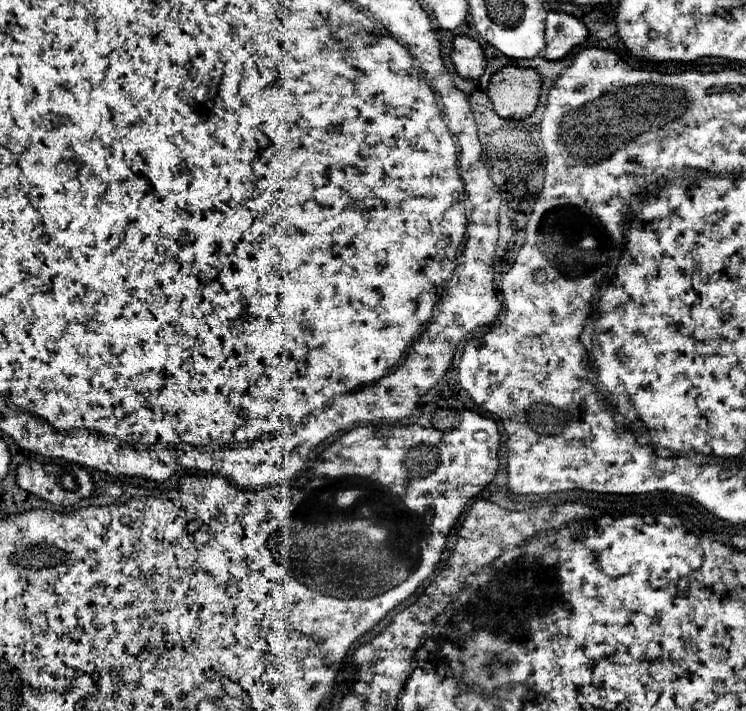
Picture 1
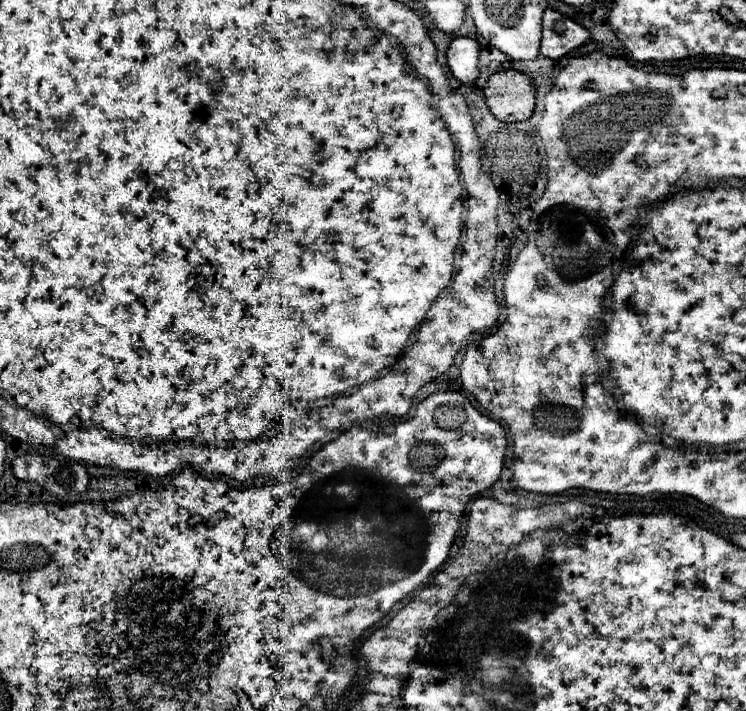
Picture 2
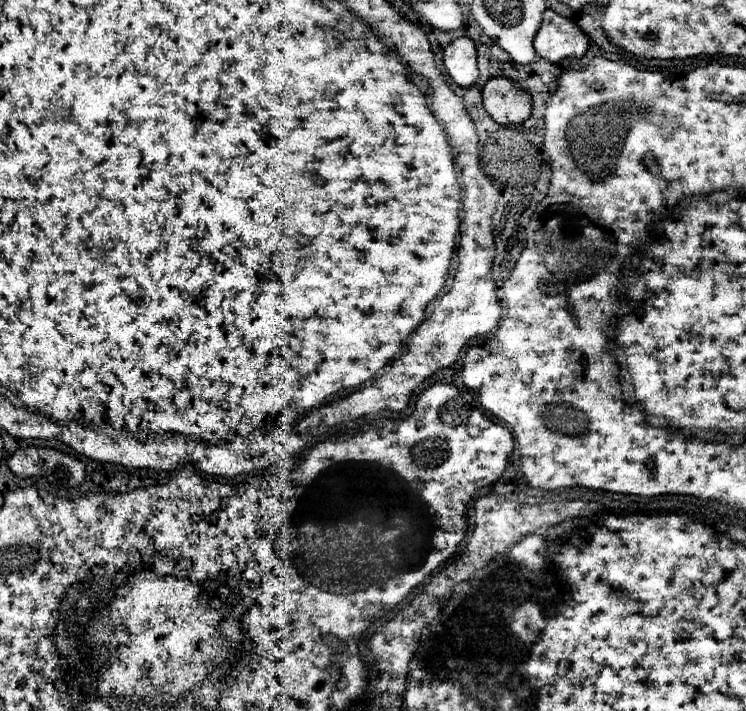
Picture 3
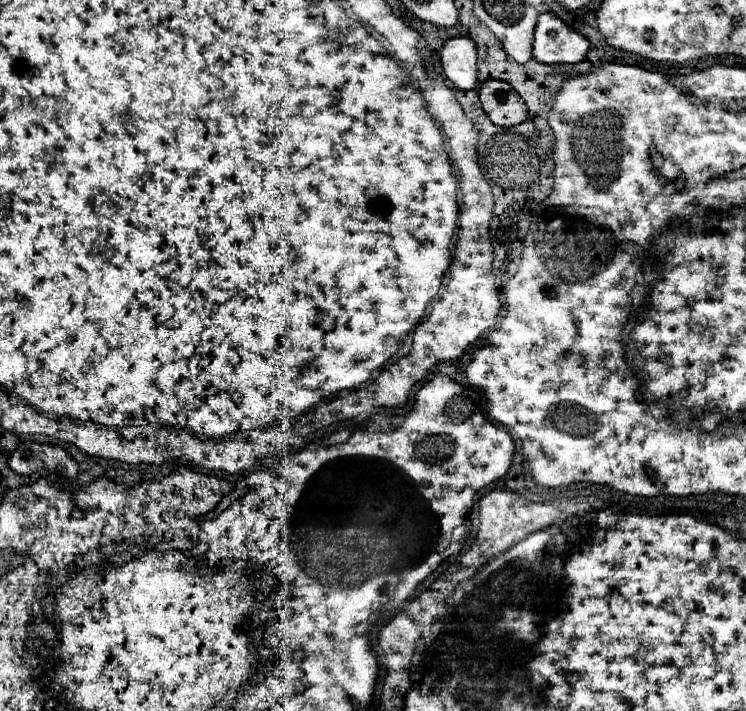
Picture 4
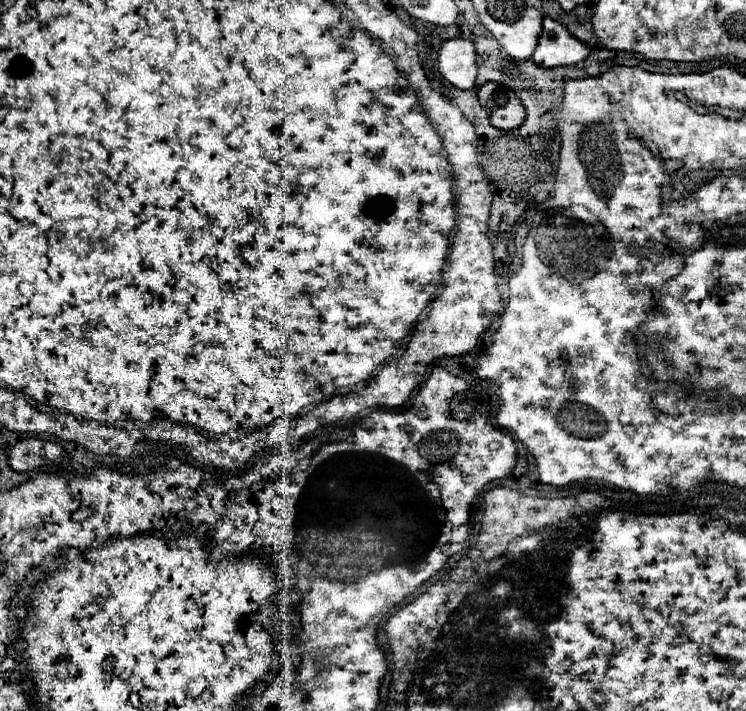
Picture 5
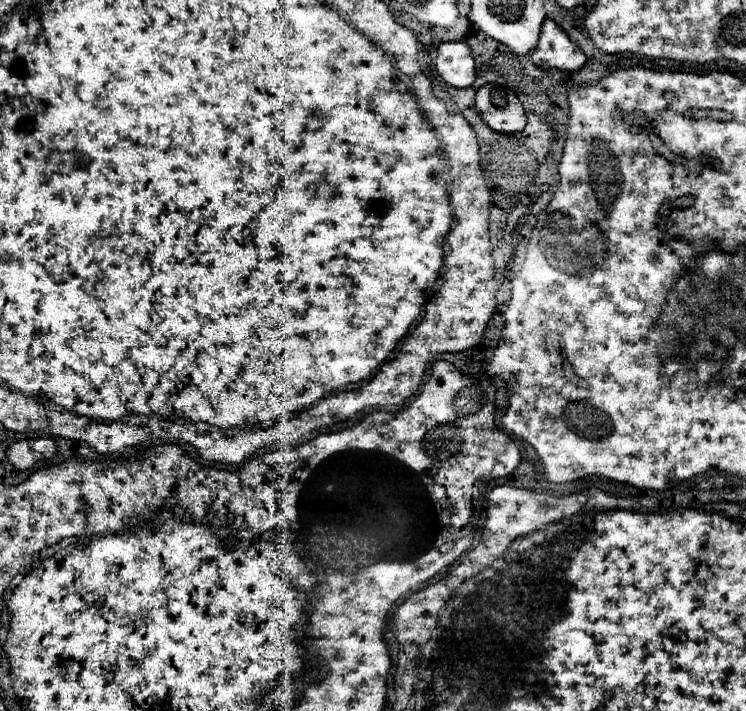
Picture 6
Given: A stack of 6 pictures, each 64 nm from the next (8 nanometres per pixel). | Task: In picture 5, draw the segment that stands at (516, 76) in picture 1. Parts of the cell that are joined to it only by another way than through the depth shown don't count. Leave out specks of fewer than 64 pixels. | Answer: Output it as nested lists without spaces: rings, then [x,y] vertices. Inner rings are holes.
[[[486,82],[478,88],[478,100],[490,110],[490,124],[498,130],[520,128],[526,120],[526,110],[510,88],[496,82]]]

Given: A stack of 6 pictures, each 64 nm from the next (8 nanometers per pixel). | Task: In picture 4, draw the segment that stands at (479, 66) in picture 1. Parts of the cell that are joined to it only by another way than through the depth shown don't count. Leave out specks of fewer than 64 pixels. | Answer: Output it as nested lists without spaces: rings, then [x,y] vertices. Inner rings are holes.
[[[450,38],[444,42],[440,62],[446,78],[460,90],[478,86],[476,44],[470,38]]]

